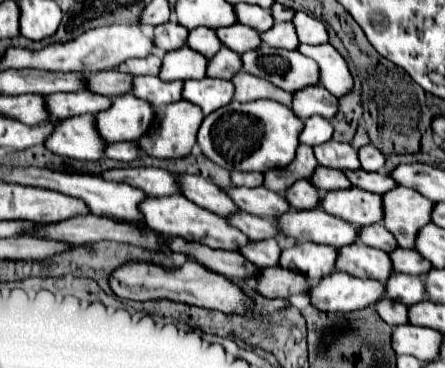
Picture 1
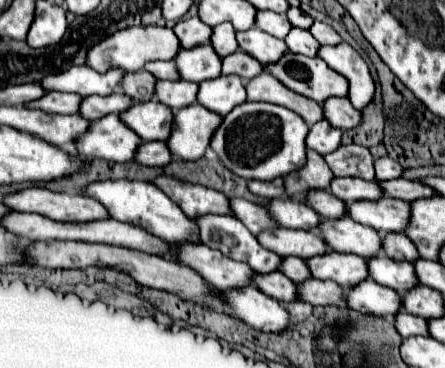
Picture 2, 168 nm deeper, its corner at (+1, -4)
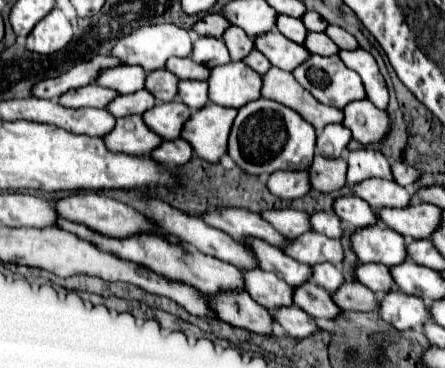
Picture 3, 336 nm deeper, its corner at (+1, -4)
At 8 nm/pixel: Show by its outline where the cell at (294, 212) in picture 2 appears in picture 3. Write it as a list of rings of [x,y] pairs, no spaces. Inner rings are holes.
[[[314,212],[310,214],[310,226],[314,232],[326,234],[328,238],[340,238],[340,220],[334,212]]]

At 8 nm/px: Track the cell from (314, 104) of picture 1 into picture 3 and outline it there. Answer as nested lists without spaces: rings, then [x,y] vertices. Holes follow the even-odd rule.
[[[354,100],[344,108],[344,122],[342,122],[354,136],[354,140],[362,144],[380,142],[390,126],[388,114],[384,110],[374,108],[368,100]]]

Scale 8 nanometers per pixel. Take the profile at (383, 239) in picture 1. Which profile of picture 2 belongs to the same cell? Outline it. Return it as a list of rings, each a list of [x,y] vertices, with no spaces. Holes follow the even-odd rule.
[[[398,232],[386,234],[382,238],[382,244],[384,244],[386,256],[390,256],[392,260],[408,260],[408,262],[414,262],[414,260],[420,258],[414,242],[406,234],[402,234],[402,232],[400,234]]]

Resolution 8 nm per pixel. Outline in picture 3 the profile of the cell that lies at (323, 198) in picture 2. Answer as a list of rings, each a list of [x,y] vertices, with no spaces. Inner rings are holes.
[[[342,196],[342,198],[334,200],[332,208],[334,208],[334,214],[342,222],[348,222],[348,224],[352,224],[356,228],[364,228],[364,226],[376,224],[376,212],[362,198]]]

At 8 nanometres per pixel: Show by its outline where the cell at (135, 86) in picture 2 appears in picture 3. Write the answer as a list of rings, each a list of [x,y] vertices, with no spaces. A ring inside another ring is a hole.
[[[154,70],[146,76],[146,90],[158,100],[158,102],[170,102],[176,98],[176,84],[178,78],[166,70]]]

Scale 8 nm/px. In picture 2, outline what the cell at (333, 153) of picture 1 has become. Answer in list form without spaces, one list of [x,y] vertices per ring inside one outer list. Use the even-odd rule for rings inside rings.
[[[350,144],[324,156],[334,176],[356,176],[362,180],[374,180],[374,156],[368,148]]]

